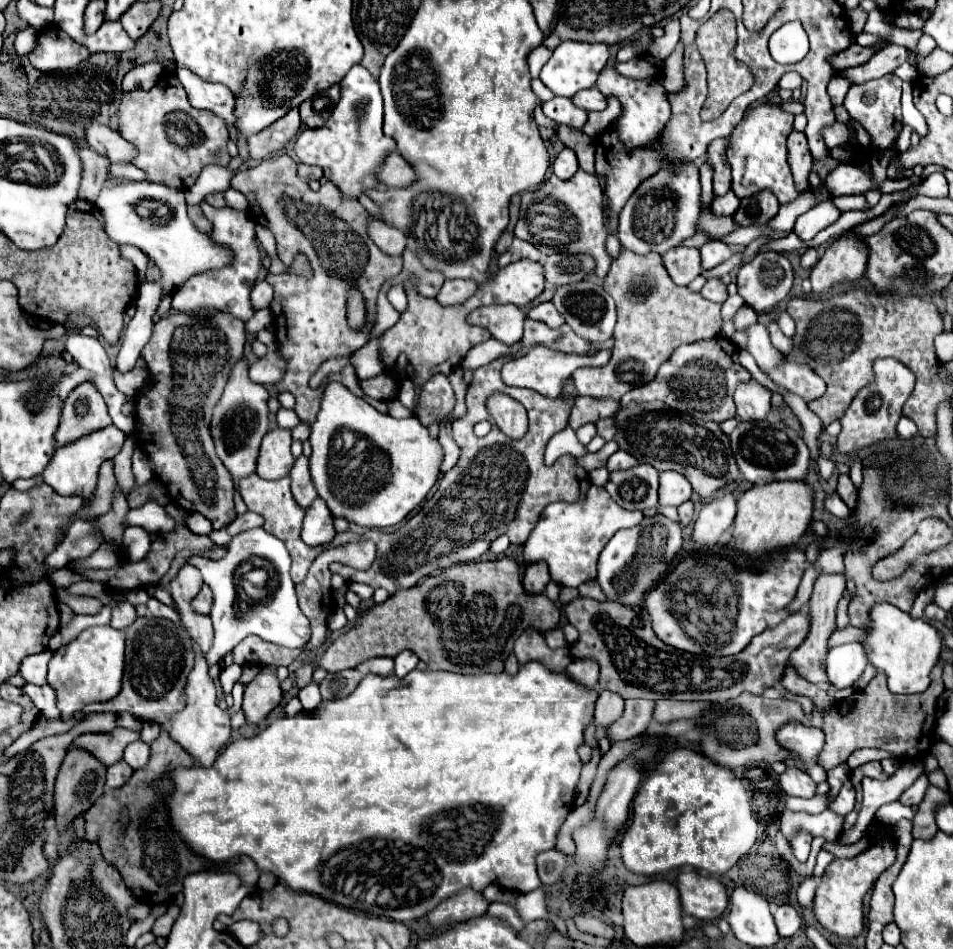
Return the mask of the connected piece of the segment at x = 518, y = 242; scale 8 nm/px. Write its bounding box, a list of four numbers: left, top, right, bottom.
[497,237,541,267]

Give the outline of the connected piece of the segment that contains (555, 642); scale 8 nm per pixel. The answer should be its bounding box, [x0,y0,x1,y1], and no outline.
[545,627,567,649]

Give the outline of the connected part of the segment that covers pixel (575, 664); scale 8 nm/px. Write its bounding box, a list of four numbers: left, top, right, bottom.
[567,659,599,687]

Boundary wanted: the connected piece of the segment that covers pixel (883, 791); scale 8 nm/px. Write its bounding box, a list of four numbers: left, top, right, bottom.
[837,761,925,845]

